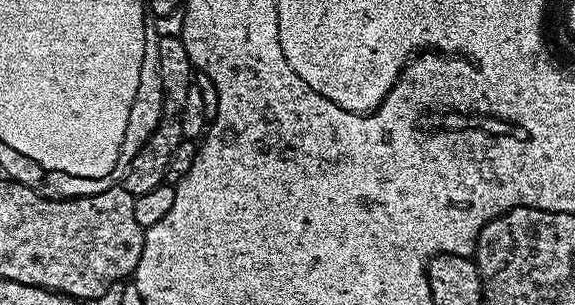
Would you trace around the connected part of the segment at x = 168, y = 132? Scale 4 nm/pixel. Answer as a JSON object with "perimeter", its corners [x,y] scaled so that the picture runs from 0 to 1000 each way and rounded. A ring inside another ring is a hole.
{"perimeter":[[[317,115],[278,118],[273,138],[273,190],[280,230],[280,282],[285,295],[280,400],[273,413],[273,426],[266,426],[266,439],[259,439],[252,479],[245,479],[238,492],[238,505],[228,511],[221,567],[210,593],[210,613],[233,646],[259,636],[259,623],[266,623],[289,593],[294,518],[304,482],[311,475],[311,462],[318,456],[318,430],[311,410],[311,370],[318,364],[318,334],[325,325],[327,302],[336,289],[332,193],[329,164],[322,164]]]}

